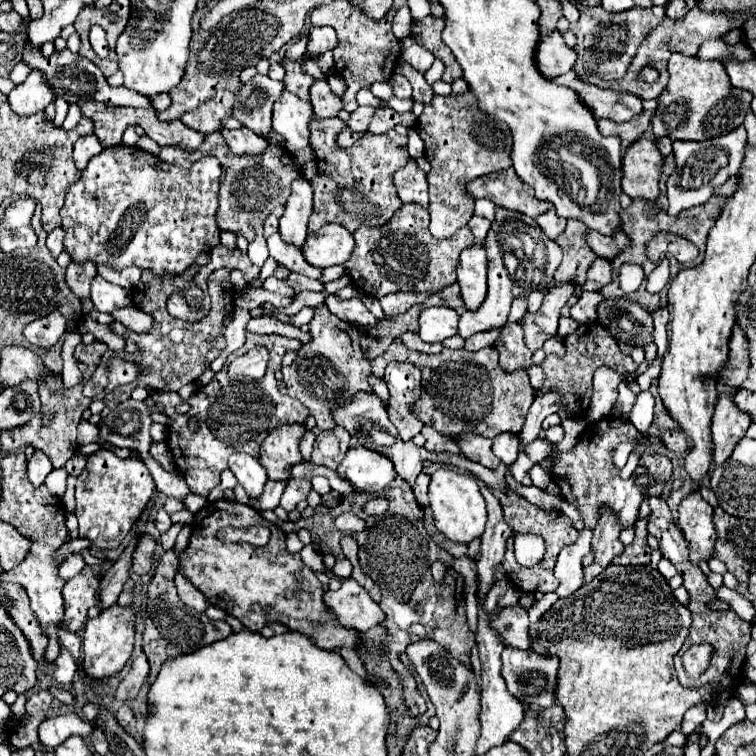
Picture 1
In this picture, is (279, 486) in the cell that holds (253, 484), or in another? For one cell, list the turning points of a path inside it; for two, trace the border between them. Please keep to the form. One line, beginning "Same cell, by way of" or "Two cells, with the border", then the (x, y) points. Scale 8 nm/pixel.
Two cells, with the border (252, 501), (259, 499), (259, 497), (263, 494), (263, 489), (265, 488), (265, 485), (270, 480)

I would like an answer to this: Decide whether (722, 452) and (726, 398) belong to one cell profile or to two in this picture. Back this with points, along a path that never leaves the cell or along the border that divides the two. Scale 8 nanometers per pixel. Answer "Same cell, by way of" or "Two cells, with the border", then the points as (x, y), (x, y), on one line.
Same cell, by way of (721, 451)

